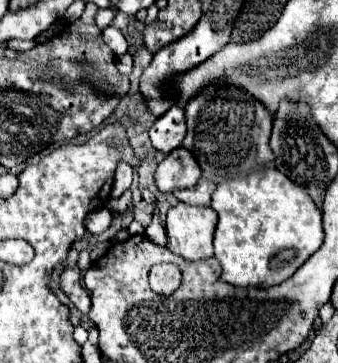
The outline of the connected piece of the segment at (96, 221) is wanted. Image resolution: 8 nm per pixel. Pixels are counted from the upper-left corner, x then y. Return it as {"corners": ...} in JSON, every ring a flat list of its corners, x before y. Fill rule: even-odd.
{"corners":[[106,208,96,210,90,214,90,218,86,218,86,230,90,230,94,236,100,236,104,230,108,230,110,220,112,220,110,210,106,210]]}

